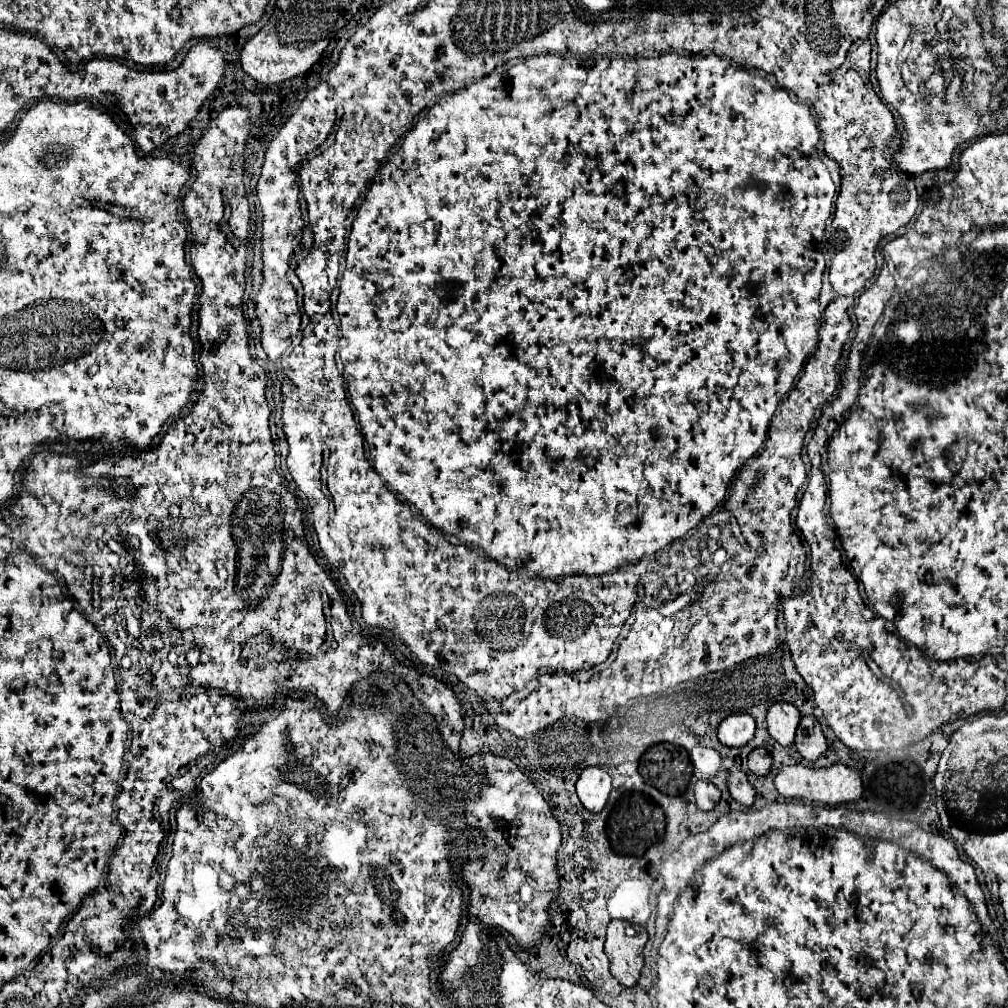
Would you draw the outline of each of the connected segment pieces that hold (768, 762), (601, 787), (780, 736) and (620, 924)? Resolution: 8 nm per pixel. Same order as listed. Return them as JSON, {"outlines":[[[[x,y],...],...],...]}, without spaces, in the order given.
{"outlines":[[[[759,747],[759,749],[753,749],[753,751],[749,753],[749,763],[747,763],[747,765],[749,765],[749,771],[751,771],[751,773],[765,777],[765,775],[771,771],[773,759],[771,759],[771,755],[769,755],[767,749]]],[[[587,767],[577,781],[577,797],[591,813],[601,811],[609,799],[611,777],[601,767]]],[[[775,703],[767,711],[769,735],[785,747],[793,745],[799,721],[801,721],[801,713],[791,703]]],[[[613,919],[607,927],[605,953],[611,961],[611,973],[625,987],[633,987],[643,969],[643,947],[647,943],[647,929],[641,927],[639,935],[627,937],[623,919]]]]}

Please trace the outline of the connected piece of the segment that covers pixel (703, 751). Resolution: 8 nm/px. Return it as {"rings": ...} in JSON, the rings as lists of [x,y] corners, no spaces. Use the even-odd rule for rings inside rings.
{"rings":[[[693,747],[689,755],[691,755],[691,763],[695,771],[703,773],[705,777],[715,777],[723,765],[721,753],[707,749],[707,747]]]}

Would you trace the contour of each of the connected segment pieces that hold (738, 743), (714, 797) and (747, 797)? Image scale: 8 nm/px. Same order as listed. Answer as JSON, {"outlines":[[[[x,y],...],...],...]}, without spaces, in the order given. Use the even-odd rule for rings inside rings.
{"outlines":[[[[729,715],[721,721],[717,737],[727,747],[743,747],[755,735],[755,721],[751,715]]],[[[697,781],[695,783],[695,799],[697,799],[699,809],[711,811],[719,803],[721,791],[713,783],[709,783],[709,781]]],[[[731,769],[729,773],[729,779],[727,779],[727,785],[729,785],[729,793],[731,797],[741,803],[743,807],[751,807],[755,803],[755,789],[749,785],[747,781],[747,775],[739,769]]]]}

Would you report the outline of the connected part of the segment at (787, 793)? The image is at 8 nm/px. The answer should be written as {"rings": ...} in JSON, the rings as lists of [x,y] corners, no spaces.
{"rings":[[[791,765],[783,767],[775,777],[777,791],[787,799],[805,799],[813,803],[825,803],[825,805],[839,805],[839,803],[855,803],[861,793],[861,777],[855,769],[849,769],[845,765],[831,765],[827,769],[811,769],[805,765]]]}

